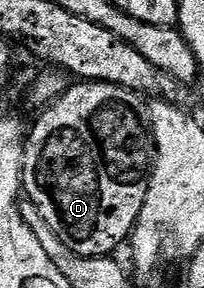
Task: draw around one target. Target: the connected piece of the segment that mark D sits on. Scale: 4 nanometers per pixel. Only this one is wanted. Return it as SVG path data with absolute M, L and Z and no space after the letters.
M77 81L72 85L66 86L65 92L57 96L44 108L45 111L37 119L37 124L32 124L31 130L28 132L25 141L25 164L23 165L23 173L21 181L23 184L24 194L27 199L33 202L39 211L40 216L47 221L47 225L51 227L51 231L59 237L68 249L83 256L84 258L99 258L101 256L112 256L113 250L120 245L121 242L128 240L132 236L139 213L143 209L143 201L147 197L147 189L149 188L149 176L153 169L153 157L155 154L155 144L153 142L153 133L147 122L147 103L138 92L128 91L119 85L111 85L110 83L91 83L88 81Z

